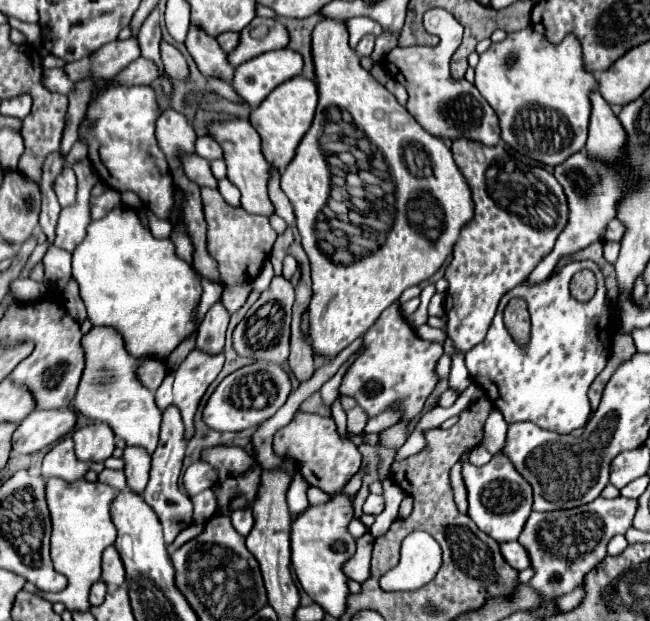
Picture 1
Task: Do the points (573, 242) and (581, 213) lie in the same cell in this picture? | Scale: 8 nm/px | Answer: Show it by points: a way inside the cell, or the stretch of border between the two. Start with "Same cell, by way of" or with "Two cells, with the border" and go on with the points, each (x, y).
Same cell, by way of (583, 230)

